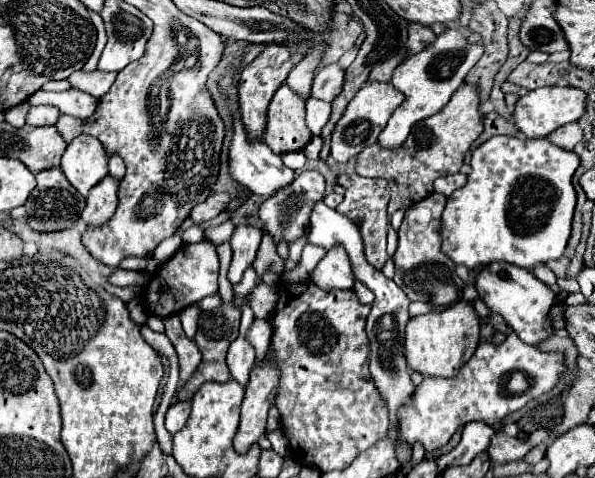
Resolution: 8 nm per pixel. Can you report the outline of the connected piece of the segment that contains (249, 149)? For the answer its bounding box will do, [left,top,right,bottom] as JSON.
[221,74,295,196]

